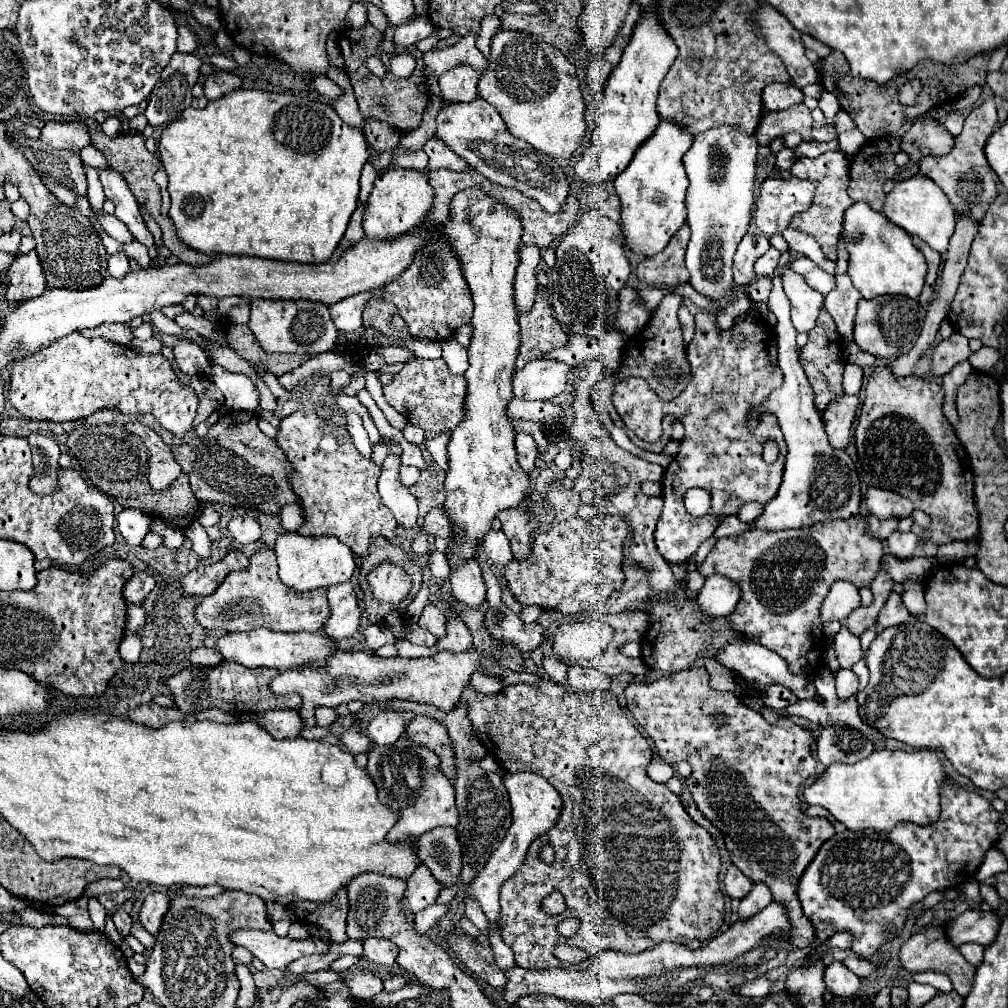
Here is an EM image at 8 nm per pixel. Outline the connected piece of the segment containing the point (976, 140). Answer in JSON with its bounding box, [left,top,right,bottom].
[921,98,997,222]

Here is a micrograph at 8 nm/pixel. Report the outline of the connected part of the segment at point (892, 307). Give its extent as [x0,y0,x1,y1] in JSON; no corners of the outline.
[853,296,921,358]

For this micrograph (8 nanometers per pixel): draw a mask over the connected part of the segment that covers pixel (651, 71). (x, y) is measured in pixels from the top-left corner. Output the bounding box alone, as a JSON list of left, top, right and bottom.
[575,4,677,184]

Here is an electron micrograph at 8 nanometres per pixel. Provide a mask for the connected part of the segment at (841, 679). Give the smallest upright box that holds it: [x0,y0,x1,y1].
[837,670,859,700]

